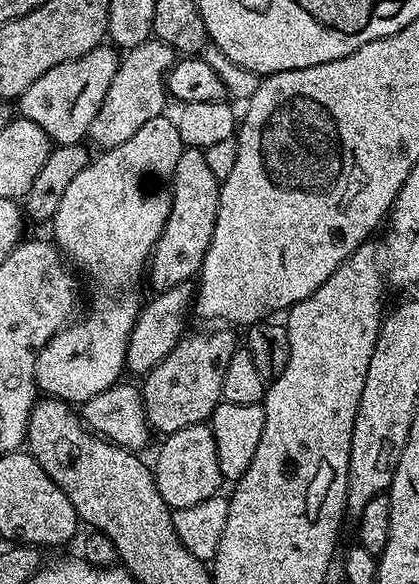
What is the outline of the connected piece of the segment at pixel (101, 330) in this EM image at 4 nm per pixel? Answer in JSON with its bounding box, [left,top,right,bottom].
[34,116,183,404]

